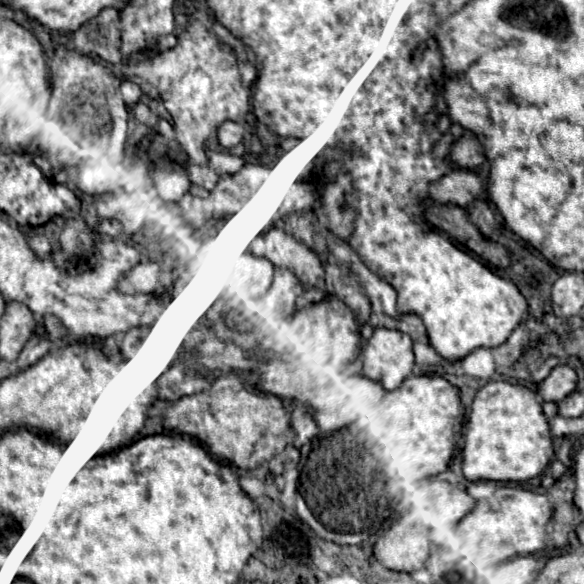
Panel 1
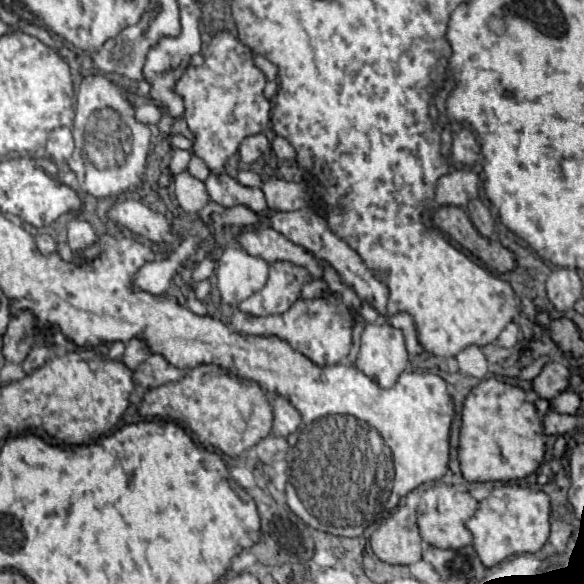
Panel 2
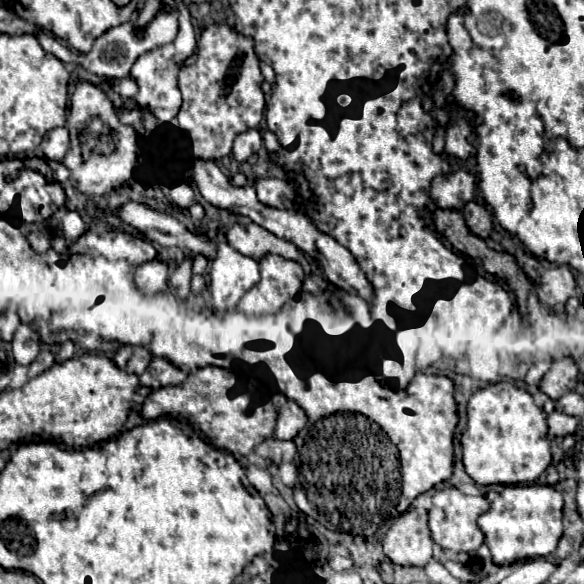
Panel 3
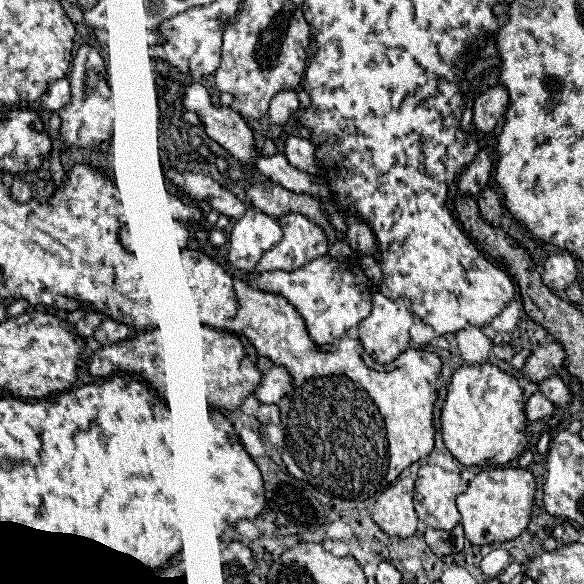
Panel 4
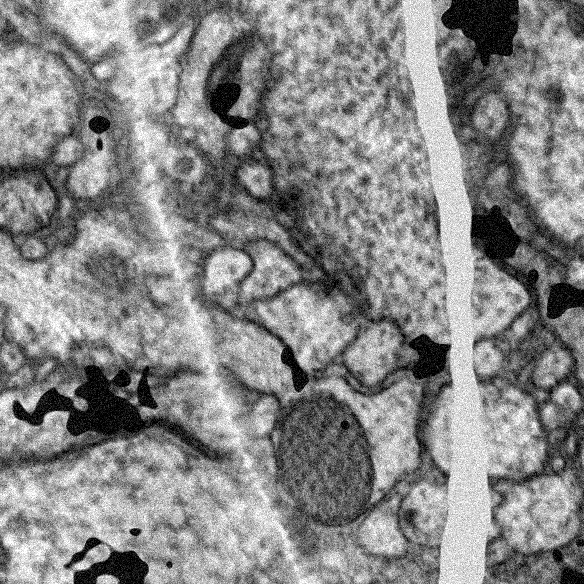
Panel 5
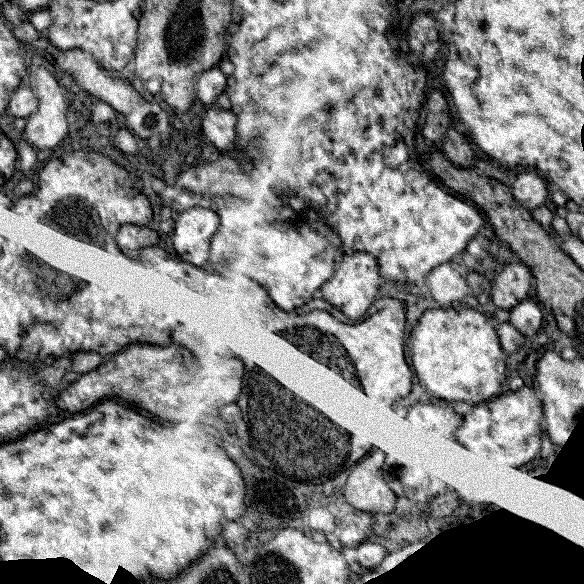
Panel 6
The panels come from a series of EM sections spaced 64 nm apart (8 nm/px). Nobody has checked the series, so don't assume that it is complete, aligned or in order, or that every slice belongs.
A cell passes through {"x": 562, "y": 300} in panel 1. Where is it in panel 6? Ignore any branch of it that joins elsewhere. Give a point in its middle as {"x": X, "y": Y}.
{"x": 531, "y": 190}

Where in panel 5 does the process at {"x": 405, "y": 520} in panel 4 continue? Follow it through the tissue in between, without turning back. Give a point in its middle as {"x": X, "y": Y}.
{"x": 380, "y": 535}

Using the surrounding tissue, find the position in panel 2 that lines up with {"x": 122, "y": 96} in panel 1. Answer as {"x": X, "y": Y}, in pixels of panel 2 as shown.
{"x": 145, "y": 114}

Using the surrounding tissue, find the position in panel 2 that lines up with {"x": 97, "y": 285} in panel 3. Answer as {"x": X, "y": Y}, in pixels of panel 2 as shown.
{"x": 106, "y": 282}

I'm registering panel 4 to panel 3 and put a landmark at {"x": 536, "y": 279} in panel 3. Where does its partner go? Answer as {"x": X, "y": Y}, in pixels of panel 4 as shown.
{"x": 537, "y": 266}

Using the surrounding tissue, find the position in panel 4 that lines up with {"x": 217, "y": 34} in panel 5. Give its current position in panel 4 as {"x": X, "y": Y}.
{"x": 268, "y": 1}

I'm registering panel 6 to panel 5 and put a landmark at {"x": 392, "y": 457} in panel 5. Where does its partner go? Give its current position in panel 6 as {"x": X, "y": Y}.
{"x": 385, "y": 383}

